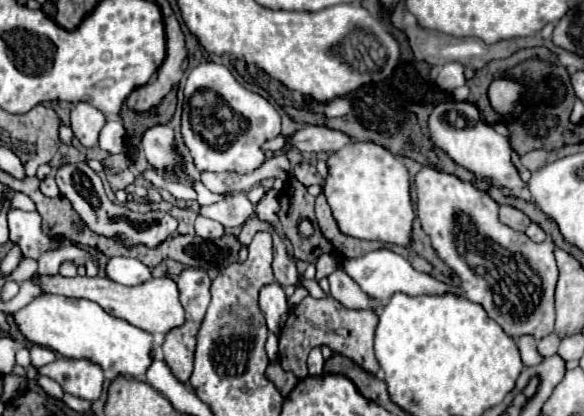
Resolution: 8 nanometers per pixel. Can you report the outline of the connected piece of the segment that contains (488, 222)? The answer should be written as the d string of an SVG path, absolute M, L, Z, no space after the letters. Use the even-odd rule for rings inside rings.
M424 166L414 178L416 212L418 220L428 232L432 246L438 254L478 254L478 304L496 320L512 338L532 334L536 340L554 332L554 290L558 280L558 268L554 260L554 242L532 242L524 232L516 232L498 220L498 204L486 194L476 190L470 182L462 182L452 174L438 172Z

